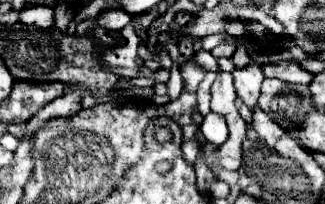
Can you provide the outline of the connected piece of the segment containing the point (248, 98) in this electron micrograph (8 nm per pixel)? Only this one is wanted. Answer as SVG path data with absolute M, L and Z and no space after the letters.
M250 62L244 68L234 68L234 88L236 94L246 102L248 108L254 108L258 104L260 96L260 84L264 80L262 74L262 64L260 62Z

